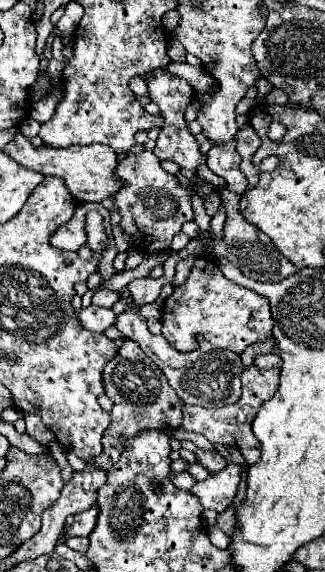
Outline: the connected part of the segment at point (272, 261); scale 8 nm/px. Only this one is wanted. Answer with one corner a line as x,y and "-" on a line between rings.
223,190
221,192
221,198
223,198
223,206
225,206
225,212
227,212
227,222
225,222
225,236
221,242
213,242
213,248
211,252
219,258
227,258
233,266
241,268
241,272
247,276
247,278
253,278
257,282
279,282
291,274
297,272
297,268
285,258
281,256
281,252
275,248
275,244
271,242
271,238
261,232
255,224
247,222
241,214
239,214
239,196
235,192
229,192
229,190

